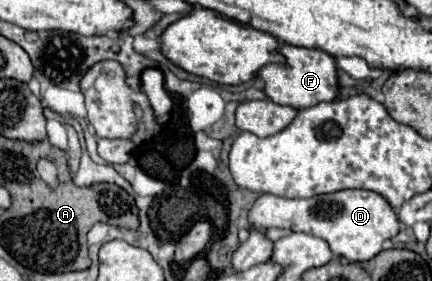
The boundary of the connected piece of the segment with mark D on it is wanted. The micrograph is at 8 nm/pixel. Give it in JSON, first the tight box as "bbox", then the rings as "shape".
{"bbox":[248,190,400,262],"shape":[[[340,190],[332,194],[314,196],[308,200],[290,200],[274,194],[260,194],[248,210],[248,222],[254,228],[288,228],[292,232],[304,232],[328,242],[330,250],[350,262],[366,262],[382,250],[382,242],[394,238],[400,230],[400,222],[392,206],[376,192],[370,190]]]}

